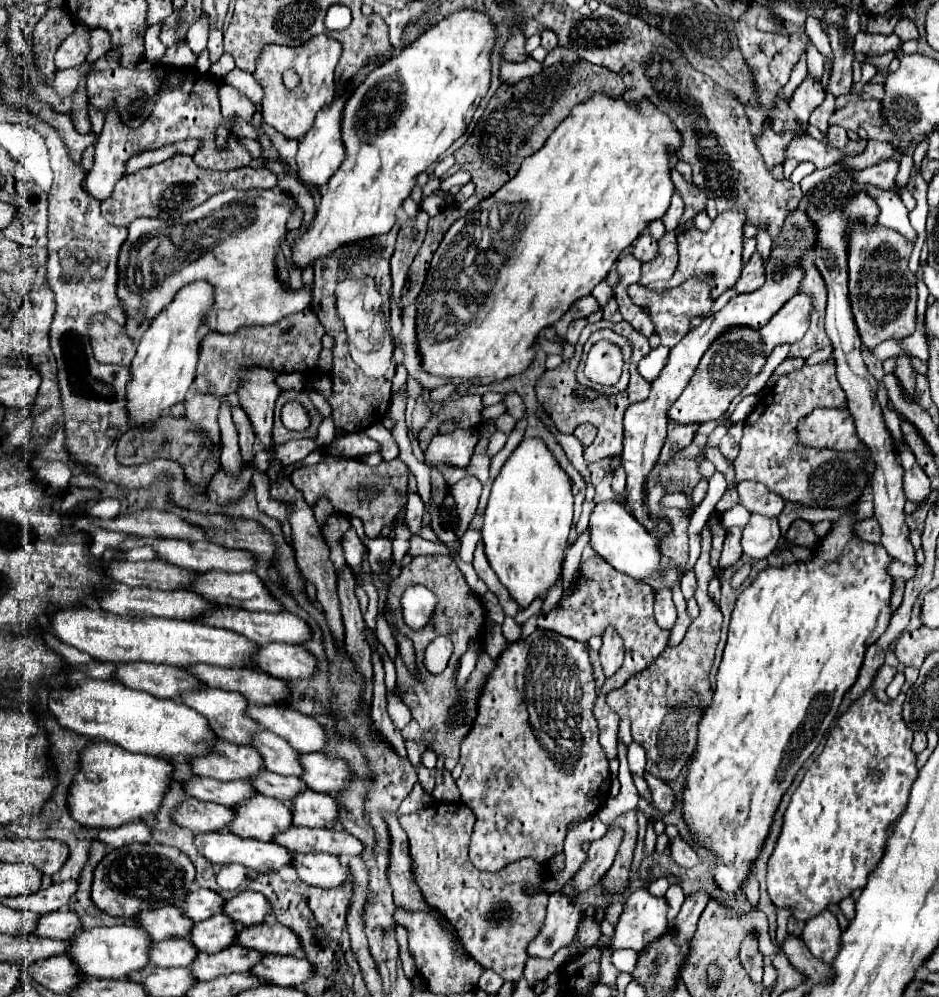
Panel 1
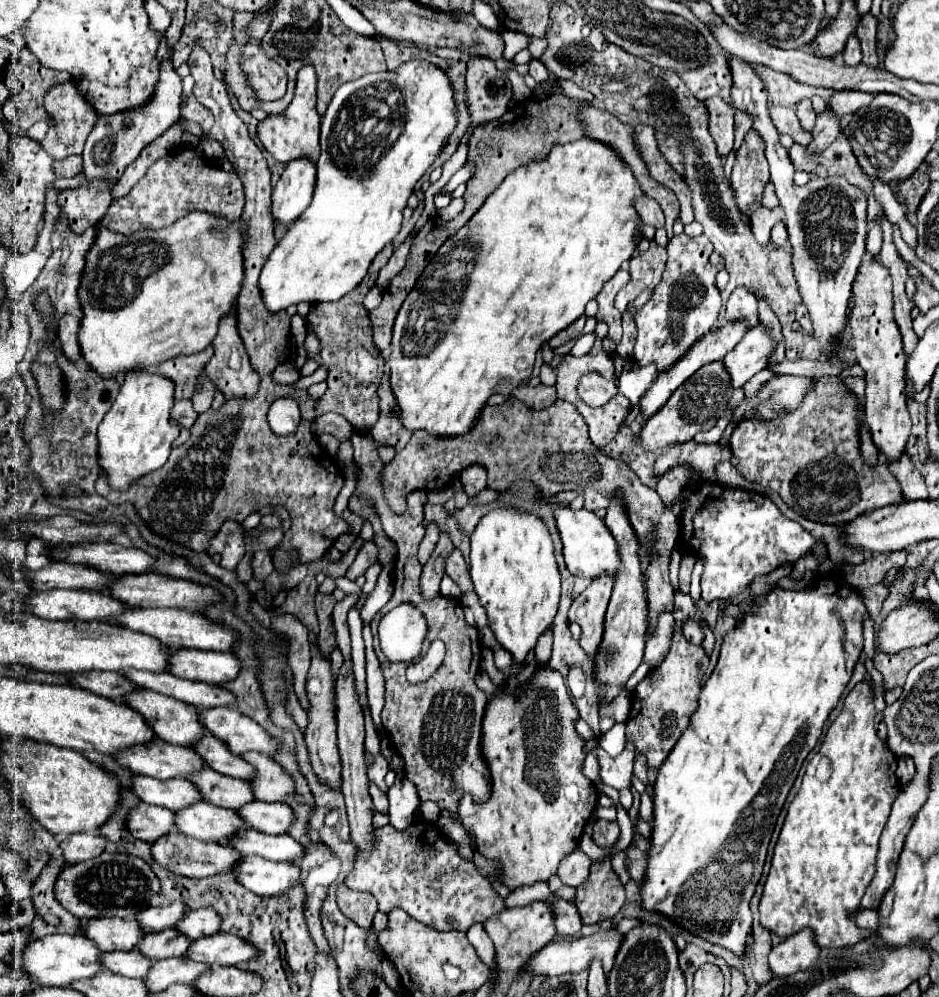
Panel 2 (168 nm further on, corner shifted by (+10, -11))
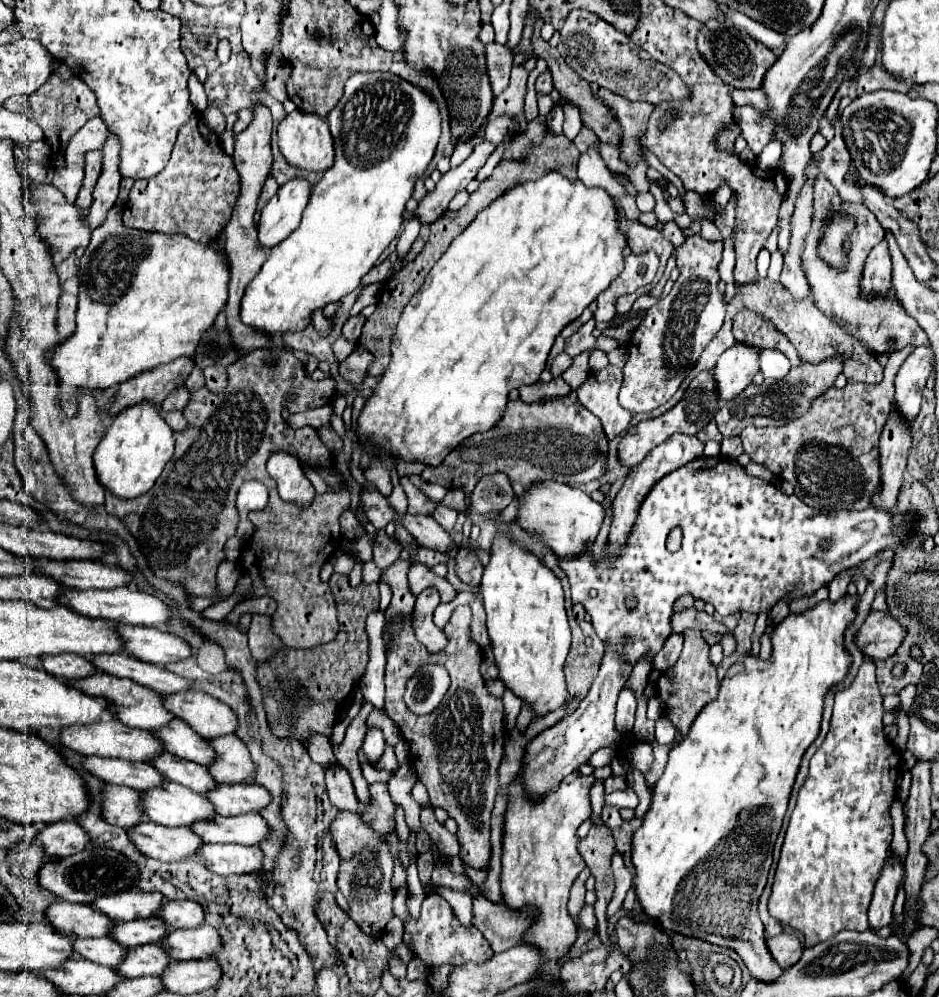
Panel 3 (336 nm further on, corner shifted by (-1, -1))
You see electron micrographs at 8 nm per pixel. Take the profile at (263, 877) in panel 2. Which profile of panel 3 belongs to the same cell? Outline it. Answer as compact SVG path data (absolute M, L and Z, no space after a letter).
M204 845L196 857L206 863L206 869L216 875L256 875L262 871L262 849L258 845Z

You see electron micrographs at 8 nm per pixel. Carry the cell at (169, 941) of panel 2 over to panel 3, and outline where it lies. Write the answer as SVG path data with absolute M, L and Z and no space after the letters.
M134 919L134 921L120 921L114 923L108 937L116 939L116 943L124 947L138 947L146 943L158 943L166 935L166 925L160 919Z

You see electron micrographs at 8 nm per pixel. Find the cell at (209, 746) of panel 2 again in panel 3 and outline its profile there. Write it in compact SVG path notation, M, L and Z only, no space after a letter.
M174 719L172 723L168 723L168 727L164 727L164 731L152 731L152 735L156 735L156 739L160 739L164 743L164 749L168 753L172 753L180 759L188 759L188 761L194 761L200 765L206 765L212 761L212 749L204 741L204 737L194 733L180 719Z

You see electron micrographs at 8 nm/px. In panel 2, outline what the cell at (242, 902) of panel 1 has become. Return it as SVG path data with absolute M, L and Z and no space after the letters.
M211 907L189 911L185 915L185 919L177 925L177 931L187 935L191 941L197 941L201 937L209 937L209 935L221 931L221 915Z

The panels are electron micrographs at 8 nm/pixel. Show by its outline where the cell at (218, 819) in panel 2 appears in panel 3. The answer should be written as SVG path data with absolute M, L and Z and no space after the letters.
M166 781L152 791L142 791L140 797L144 815L150 821L166 827L190 825L194 821L210 819L216 813L212 803L202 793L194 793L178 783Z

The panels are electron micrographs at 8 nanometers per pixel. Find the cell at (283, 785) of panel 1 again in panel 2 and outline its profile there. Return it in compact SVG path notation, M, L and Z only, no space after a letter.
M205 769L199 773L193 773L187 777L193 781L203 797L219 807L239 809L241 805L247 805L249 801L255 801L255 793L249 781L241 781L229 775L221 775L213 769Z

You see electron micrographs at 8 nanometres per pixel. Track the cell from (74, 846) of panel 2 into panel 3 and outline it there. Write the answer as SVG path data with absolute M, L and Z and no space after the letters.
M56 821L36 833L42 849L50 857L68 857L88 845L88 837L74 821Z

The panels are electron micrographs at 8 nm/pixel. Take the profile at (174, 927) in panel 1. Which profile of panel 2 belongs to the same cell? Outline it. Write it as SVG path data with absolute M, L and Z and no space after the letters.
M101 917L81 921L83 935L93 939L101 951L131 951L137 949L137 941L145 937L137 929L137 921L119 919L119 917Z

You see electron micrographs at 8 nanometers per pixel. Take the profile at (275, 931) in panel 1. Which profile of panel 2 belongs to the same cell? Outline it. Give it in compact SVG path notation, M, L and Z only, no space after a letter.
M217 933L213 937L203 937L195 941L187 957L193 961L203 961L209 965L247 965L251 959L259 957L259 949L251 941L241 941L241 937L231 933Z

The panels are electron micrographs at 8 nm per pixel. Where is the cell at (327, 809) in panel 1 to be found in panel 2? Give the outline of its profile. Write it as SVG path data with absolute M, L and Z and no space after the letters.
M253 801L239 809L239 815L249 823L249 827L269 833L283 835L295 823L295 811L287 803L263 803Z

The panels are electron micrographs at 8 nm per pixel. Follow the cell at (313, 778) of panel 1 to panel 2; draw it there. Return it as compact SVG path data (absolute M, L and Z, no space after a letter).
M247 751L241 757L257 769L257 777L251 781L257 801L287 801L295 797L295 781L277 761L257 751Z

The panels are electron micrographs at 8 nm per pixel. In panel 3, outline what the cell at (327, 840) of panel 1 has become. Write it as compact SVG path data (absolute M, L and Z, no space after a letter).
M258 813L232 815L206 819L204 823L190 825L204 843L236 843L236 845L258 845L268 835L268 825Z

